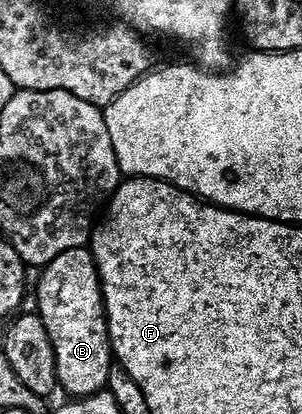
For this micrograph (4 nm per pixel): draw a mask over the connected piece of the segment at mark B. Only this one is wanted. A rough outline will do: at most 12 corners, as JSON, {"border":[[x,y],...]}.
{"border":[[88,247],[44,261],[37,305],[73,398],[114,363]]}

